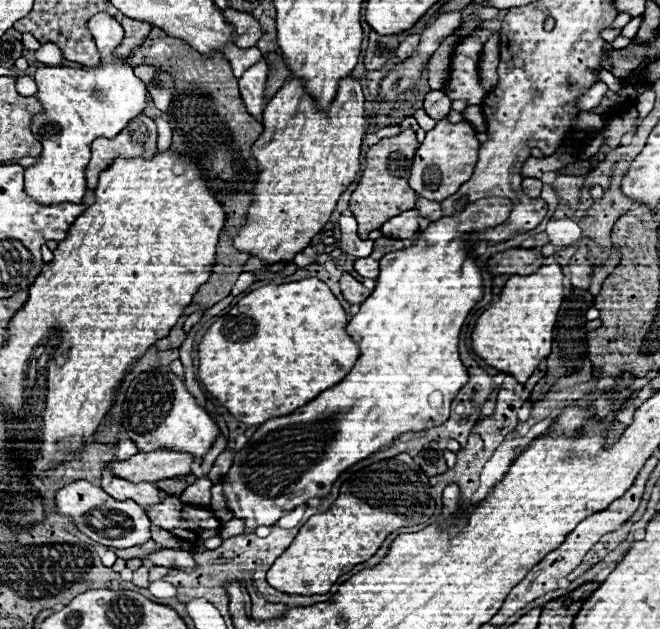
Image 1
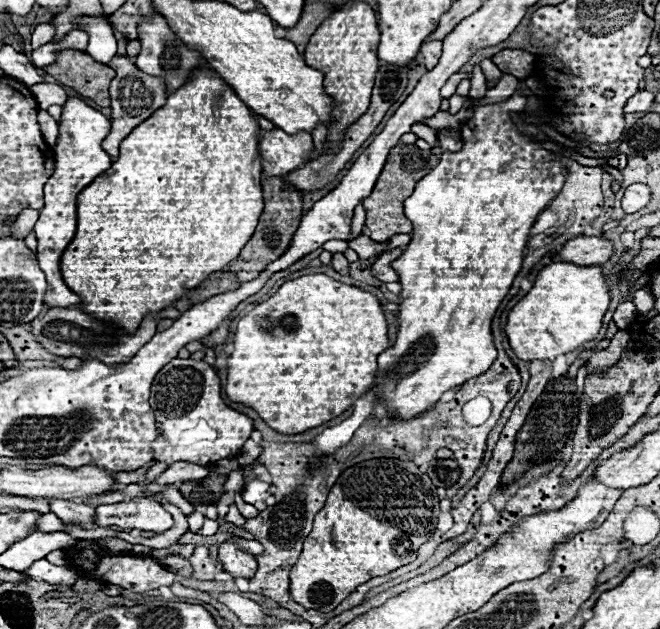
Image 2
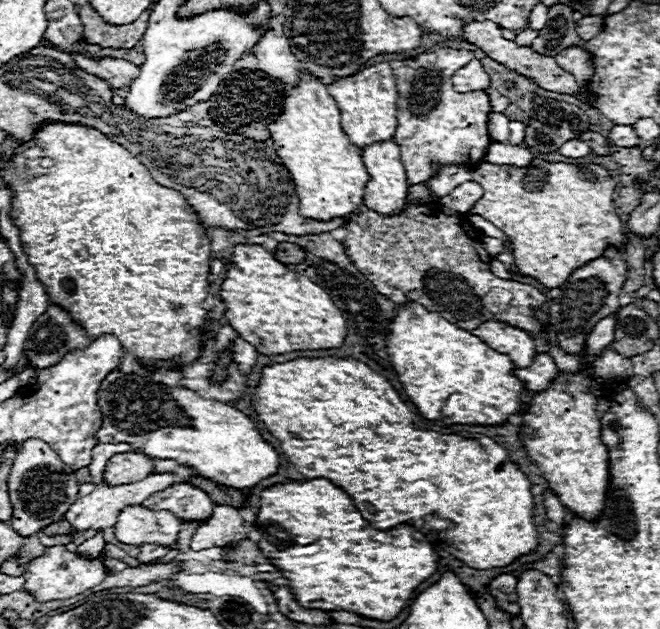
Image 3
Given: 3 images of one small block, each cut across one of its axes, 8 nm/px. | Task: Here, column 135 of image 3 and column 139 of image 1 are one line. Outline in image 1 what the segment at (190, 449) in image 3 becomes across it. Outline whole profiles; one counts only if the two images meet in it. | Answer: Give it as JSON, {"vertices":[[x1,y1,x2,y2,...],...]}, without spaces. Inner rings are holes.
{"vertices":[[154,366,132,380,122,406,122,426,140,452,174,450,194,458,204,458,220,434,216,422,186,390,184,382,176,378,170,366]]}

